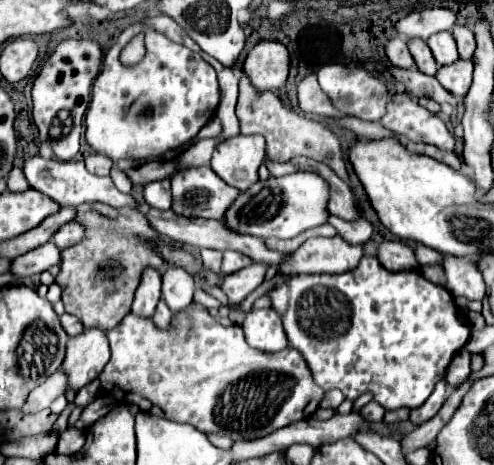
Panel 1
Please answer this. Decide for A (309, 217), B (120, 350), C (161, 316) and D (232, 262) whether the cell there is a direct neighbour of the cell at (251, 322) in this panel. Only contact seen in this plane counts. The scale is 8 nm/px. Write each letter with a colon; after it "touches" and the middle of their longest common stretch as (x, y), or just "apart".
A: apart
B: touches (258, 348)
C: apart
D: apart

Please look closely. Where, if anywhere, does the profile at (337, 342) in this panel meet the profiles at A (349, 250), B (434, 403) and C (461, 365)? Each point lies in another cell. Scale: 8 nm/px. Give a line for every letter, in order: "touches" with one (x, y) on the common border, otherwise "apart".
A: touches (329, 272)
B: touches (429, 395)
C: touches (451, 361)

